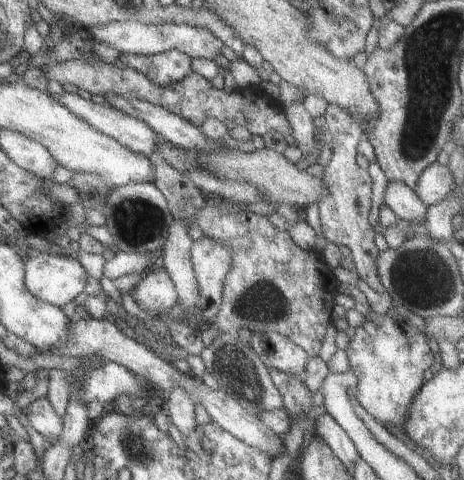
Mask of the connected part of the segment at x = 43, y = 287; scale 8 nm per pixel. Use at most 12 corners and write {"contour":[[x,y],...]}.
{"contour":[[32,255],[23,284],[61,307],[85,288],[71,256]]}

